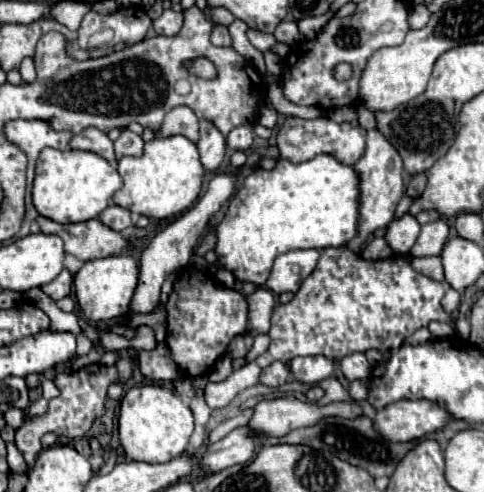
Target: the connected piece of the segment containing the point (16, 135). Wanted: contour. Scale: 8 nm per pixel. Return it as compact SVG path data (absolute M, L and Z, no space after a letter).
M15 119L15 121L7 121L5 123L5 137L13 143L13 145L17 145L17 147L21 147L21 151L27 155L27 195L25 195L25 208L26 208L26 217L25 223L23 223L23 227L21 227L21 231L17 233L17 237L13 237L13 239L19 239L19 237L25 237L25 235L29 235L29 227L31 227L31 223L33 223L33 219L37 217L37 211L35 211L35 207L33 207L33 203L31 203L31 185L33 185L33 169L35 169L35 161L37 161L37 157L39 157L39 153L45 149L45 147L53 147L53 149L67 149L67 145L69 145L69 139L71 139L71 133L67 133L67 131L53 131L45 121L23 121L23 119Z

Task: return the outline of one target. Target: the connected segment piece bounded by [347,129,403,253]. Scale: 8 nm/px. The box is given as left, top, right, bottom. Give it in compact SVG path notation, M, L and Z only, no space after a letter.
M371 129L367 131L367 147L365 147L365 155L353 165L359 175L361 175L361 219L359 219L359 233L353 241L347 243L347 247L355 253L361 251L363 243L367 241L367 237L379 229L385 227L393 221L393 213L397 203L403 197L403 159L397 153L397 149L385 139L385 135L381 135L381 131Z

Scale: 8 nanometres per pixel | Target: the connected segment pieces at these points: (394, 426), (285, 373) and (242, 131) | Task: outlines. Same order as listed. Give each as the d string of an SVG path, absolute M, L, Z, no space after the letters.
M417 399L397 401L379 409L375 415L377 431L389 441L417 441L429 433L445 429L453 417L439 403Z
M277 361L277 363L271 363L263 373L261 373L261 383L263 385L269 385L269 387L277 387L277 385L283 385L287 383L291 377L291 369L289 369L289 363L287 361Z
M237 127L227 135L227 147L233 151L247 151L253 145L253 129L251 127Z

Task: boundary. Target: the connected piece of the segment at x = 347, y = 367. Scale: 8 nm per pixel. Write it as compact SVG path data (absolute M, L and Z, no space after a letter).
M353 353L353 355L347 355L339 361L339 367L343 371L343 375L353 381L353 379L367 379L369 373L371 373L371 365L365 357L365 353Z

